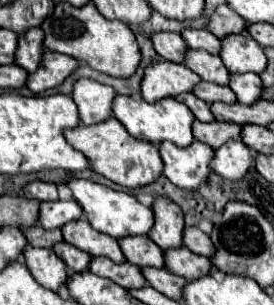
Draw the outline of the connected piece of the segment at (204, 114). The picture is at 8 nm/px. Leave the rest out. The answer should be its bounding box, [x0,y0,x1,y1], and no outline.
[177,93,215,121]

